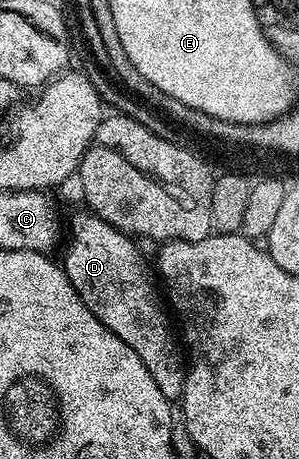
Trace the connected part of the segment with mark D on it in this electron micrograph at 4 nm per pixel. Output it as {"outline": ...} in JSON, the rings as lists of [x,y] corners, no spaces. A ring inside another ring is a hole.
{"outline":[[[82,212],[71,217],[71,238],[67,241],[67,250],[61,256],[69,283],[73,283],[75,293],[81,295],[85,307],[97,315],[100,323],[118,335],[126,345],[133,347],[133,351],[137,351],[137,359],[145,363],[161,395],[168,399],[182,398],[188,362],[176,330],[174,333],[167,322],[168,310],[161,300],[152,266],[151,269],[147,266],[146,259],[135,250],[136,242],[128,234],[105,223],[105,219],[96,213]]]}

